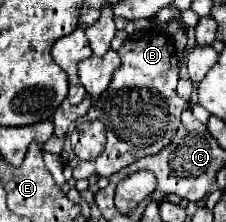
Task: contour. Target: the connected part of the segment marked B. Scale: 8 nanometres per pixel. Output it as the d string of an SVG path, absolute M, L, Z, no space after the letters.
M157 28L135 34L137 38L127 38L123 46L117 50L121 58L121 66L113 72L113 80L109 88L99 96L95 106L89 108L87 118L103 120L107 126L107 146L103 154L91 162L79 160L73 152L63 152L63 160L73 168L73 178L89 178L89 176L111 176L119 172L123 166L147 156L161 152L175 136L183 110L189 108L185 98L179 98L175 88L179 80L177 68L177 52L173 46L173 38Z

